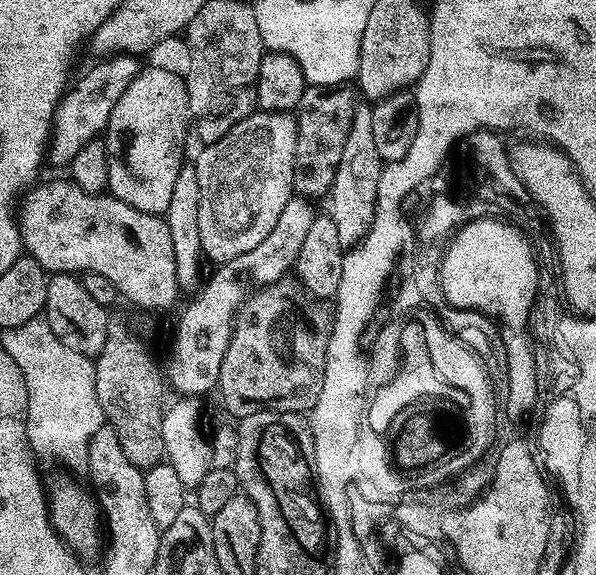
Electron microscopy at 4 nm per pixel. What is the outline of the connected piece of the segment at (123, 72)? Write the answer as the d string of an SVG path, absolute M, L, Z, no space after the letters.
M115 55L104 58L103 63L91 67L79 80L70 84L69 90L55 106L55 119L51 122L51 138L45 152L49 163L55 167L70 168L73 157L85 149L94 139L106 132L109 113L113 113L113 105L129 89L129 81L137 77L141 70L141 63L133 55Z

